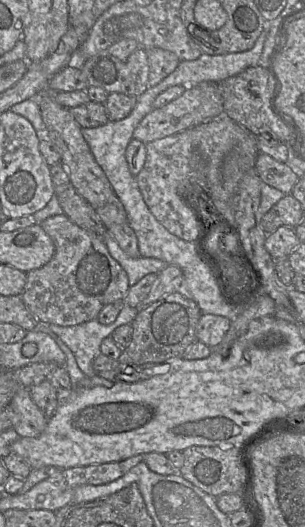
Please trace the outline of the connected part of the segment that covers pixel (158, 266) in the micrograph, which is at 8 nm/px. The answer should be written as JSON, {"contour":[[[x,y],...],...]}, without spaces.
{"contour":[[[108,232],[105,233],[105,244],[110,255],[122,266],[128,276],[129,286],[135,285],[141,278],[150,273],[159,273],[168,264],[157,258],[132,258],[119,246],[117,241]]]}

